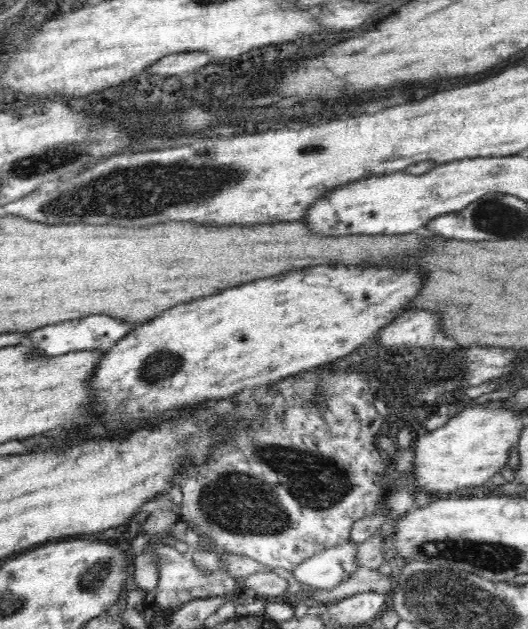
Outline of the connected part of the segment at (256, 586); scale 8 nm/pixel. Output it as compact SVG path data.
M278 570L271 572L255 572L237 580L241 588L249 587L249 589L253 589L260 598L286 595L288 596L288 600L291 600L290 594L287 593L289 578L285 573L281 573Z

